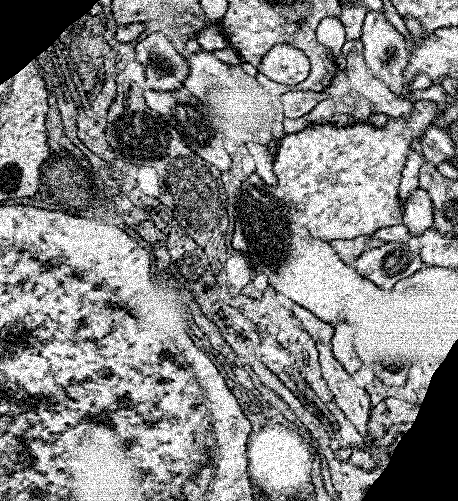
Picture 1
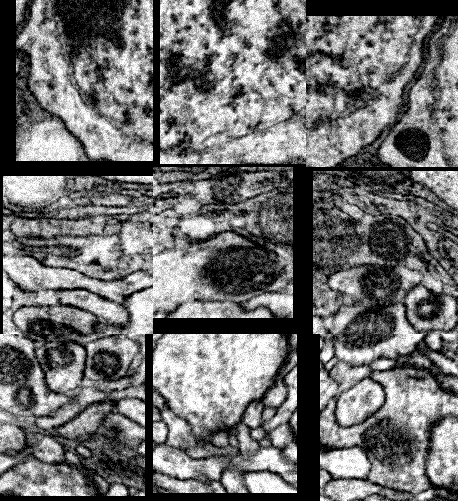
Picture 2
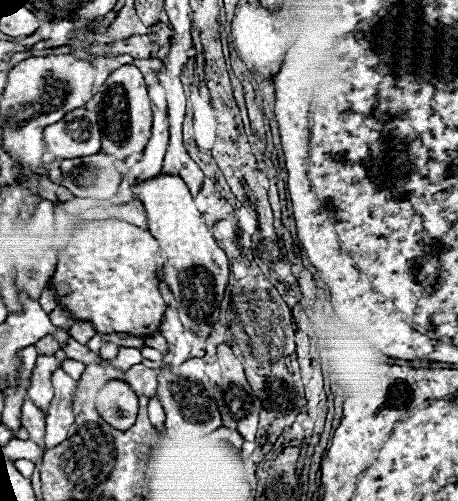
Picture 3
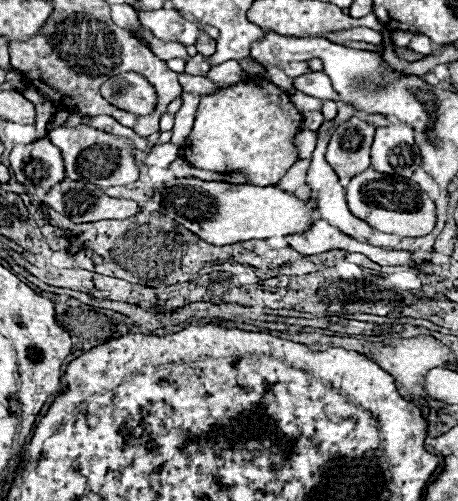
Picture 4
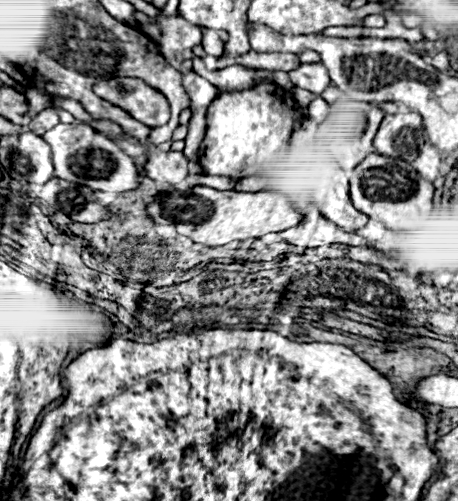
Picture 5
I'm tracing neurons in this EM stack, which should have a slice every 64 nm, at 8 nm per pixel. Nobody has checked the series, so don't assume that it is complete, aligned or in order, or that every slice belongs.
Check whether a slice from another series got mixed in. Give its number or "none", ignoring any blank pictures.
none

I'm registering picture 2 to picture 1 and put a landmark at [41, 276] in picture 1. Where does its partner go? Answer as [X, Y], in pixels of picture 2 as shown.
[312, 106]

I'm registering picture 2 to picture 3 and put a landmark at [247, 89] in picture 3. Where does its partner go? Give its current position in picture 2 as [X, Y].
[78, 201]

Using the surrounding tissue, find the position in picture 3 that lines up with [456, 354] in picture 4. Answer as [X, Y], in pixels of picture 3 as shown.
[241, 1]

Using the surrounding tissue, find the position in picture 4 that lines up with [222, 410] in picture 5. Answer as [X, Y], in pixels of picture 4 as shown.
[232, 411]

